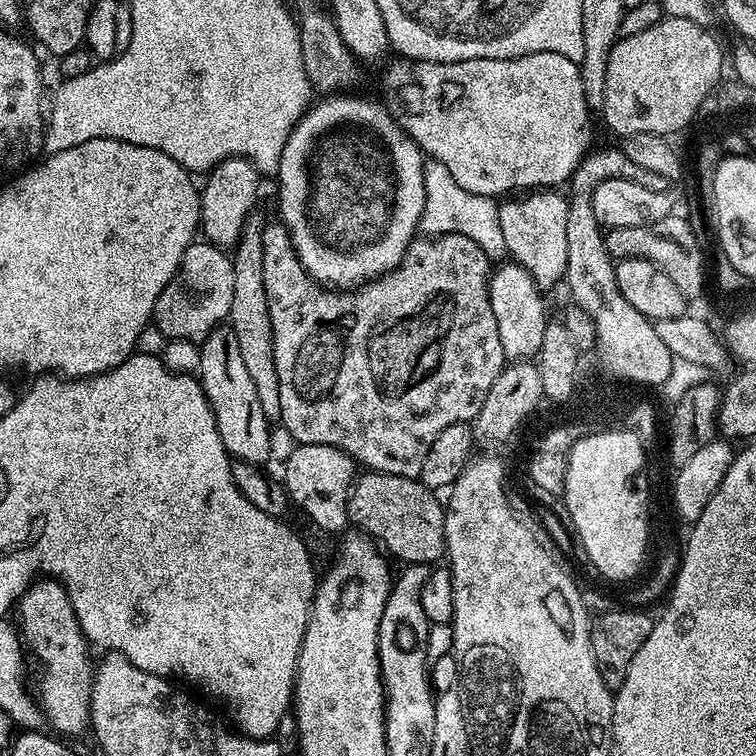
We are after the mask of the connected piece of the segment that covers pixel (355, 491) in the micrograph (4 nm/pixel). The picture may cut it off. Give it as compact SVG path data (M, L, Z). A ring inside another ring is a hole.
M388 476L388 488L392 497L380 492L373 500L364 504L364 488L360 482L353 483L350 495L346 501L346 511L351 523L364 524L373 532L381 545L385 544L405 565L426 564L435 565L436 559L443 557L446 552L444 543L444 518L446 508L443 503L436 501L437 493L421 484L419 479L407 476Z

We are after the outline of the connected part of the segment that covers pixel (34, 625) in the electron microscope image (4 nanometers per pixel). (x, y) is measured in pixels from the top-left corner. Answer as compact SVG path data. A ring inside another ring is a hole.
M44 578L31 585L27 593L28 609L24 612L22 640L36 658L36 696L53 733L61 737L80 736L90 728L88 703L92 693L94 656L88 653L90 641L80 629L76 611L68 600L63 584Z

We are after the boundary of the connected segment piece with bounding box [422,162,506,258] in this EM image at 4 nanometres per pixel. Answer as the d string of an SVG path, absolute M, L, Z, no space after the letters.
M439 162L424 165L423 231L428 234L455 234L473 240L490 258L504 256L506 249L500 225L500 210L495 199L470 194L454 182L450 170Z

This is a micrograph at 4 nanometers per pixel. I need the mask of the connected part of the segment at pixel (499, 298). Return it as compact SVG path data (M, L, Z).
M507 262L491 273L488 282L488 301L494 310L498 326L498 338L508 358L532 358L543 346L543 332L546 323L544 300L541 289L532 275L515 262Z

